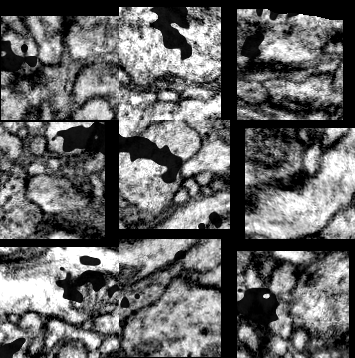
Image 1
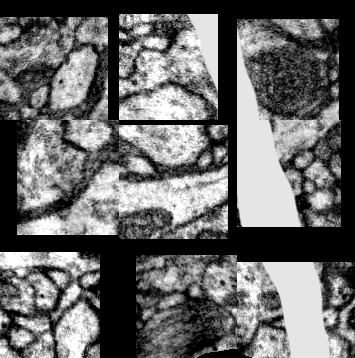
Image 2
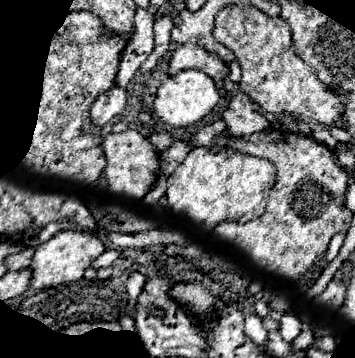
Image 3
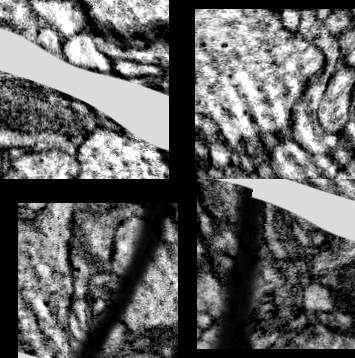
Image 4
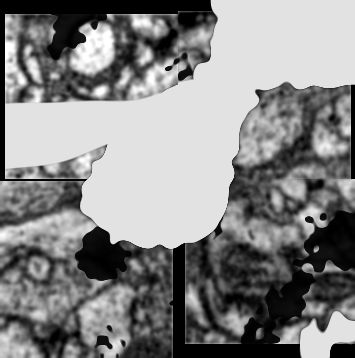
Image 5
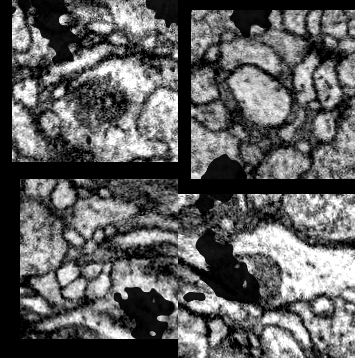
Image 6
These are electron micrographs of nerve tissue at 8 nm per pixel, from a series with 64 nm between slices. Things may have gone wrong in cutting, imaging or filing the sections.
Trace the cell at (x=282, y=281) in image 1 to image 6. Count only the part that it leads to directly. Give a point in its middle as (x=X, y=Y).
(x=72, y=237)

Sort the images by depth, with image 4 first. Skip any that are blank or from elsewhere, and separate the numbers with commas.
4, 5, 3, 6, 1, 2

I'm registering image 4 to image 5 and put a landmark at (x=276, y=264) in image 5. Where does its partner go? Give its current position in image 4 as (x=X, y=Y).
(x=22, y=87)

